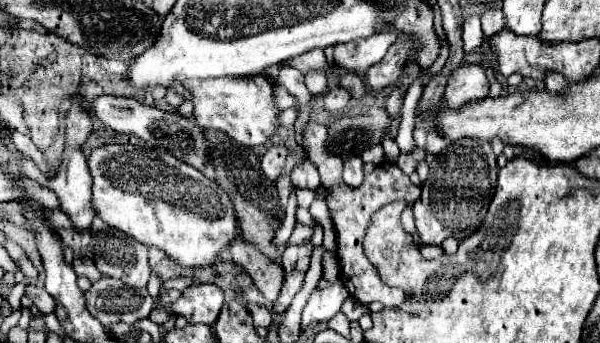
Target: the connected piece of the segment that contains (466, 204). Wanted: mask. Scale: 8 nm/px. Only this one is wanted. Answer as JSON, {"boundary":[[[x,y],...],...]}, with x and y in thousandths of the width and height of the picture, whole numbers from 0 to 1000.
{"boundary":[[[757,443],[727,455],[717,507],[710,531],[703,536],[703,571],[697,589],[687,595],[693,671],[700,676],[703,711],[733,717],[743,694],[773,700],[787,688],[820,589],[823,554],[827,554],[827,519],[830,519],[830,484],[827,455],[817,461],[807,449],[787,449],[787,455],[763,455]]]}

